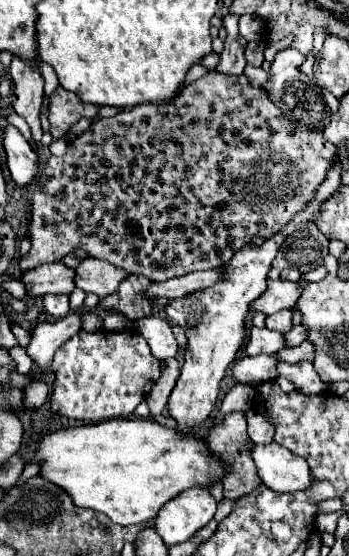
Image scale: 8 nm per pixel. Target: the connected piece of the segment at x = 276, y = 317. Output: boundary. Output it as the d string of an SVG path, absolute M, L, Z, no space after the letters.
M280 310L278 314L270 314L270 316L266 316L264 326L266 326L268 330L276 330L276 332L284 334L286 330L292 328L290 318L292 318L292 312L290 312L290 310Z

